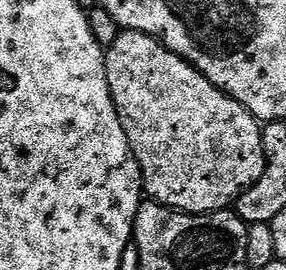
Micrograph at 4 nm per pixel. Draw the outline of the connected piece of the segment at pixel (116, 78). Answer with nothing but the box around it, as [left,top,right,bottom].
[104,30,264,214]

